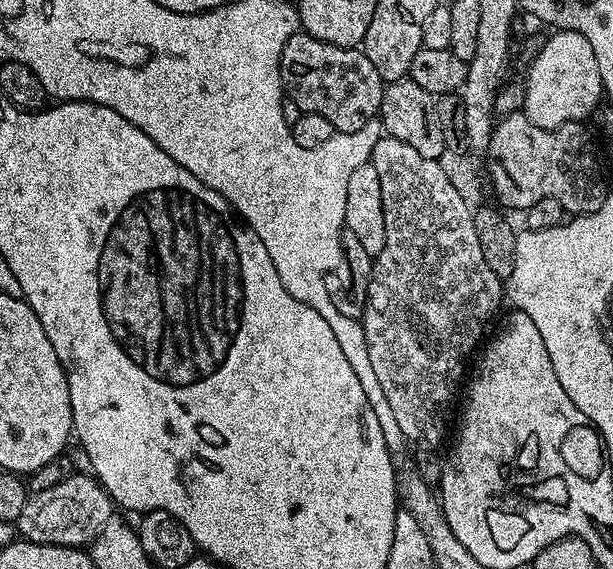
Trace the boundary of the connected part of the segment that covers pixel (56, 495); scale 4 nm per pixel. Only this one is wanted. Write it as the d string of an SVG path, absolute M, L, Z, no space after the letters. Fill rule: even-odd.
M72 474L66 476L57 486L28 495L24 510L17 521L17 532L22 539L32 540L34 544L61 544L65 548L87 546L94 541L99 532L113 518L113 501L103 485L91 474Z

